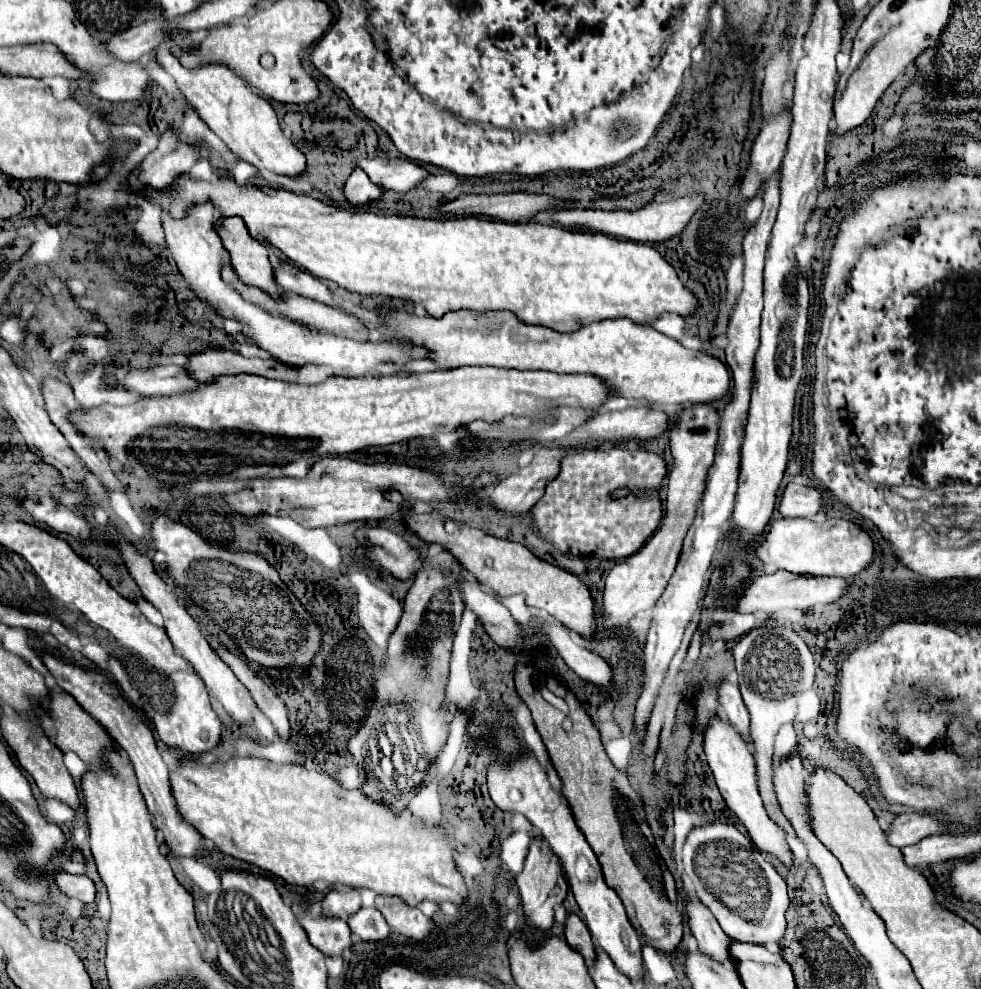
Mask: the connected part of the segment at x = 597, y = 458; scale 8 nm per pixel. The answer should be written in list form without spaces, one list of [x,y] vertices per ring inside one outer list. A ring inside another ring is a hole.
[[[595,449],[595,451],[573,451],[561,459],[559,475],[547,483],[543,497],[531,507],[529,515],[543,539],[553,543],[561,553],[575,557],[601,557],[601,559],[623,559],[639,551],[639,547],[659,529],[665,509],[661,505],[661,485],[667,477],[667,461],[645,449]],[[627,489],[629,495],[615,499],[611,493]]]

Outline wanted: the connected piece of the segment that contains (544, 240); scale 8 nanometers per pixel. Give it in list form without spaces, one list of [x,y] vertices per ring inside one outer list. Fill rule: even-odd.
[[[183,177],[177,185],[171,185],[167,189],[153,189],[153,187],[145,187],[143,195],[149,203],[159,205],[161,209],[169,211],[171,217],[175,219],[183,219],[187,217],[187,213],[195,207],[195,205],[203,205],[203,203],[213,203],[213,207],[219,209],[221,217],[241,217],[249,229],[249,233],[255,239],[265,241],[267,245],[277,247],[281,253],[285,253],[293,265],[297,265],[299,269],[319,277],[319,279],[331,279],[335,283],[339,283],[341,287],[355,291],[355,293],[363,293],[363,295],[385,295],[385,297],[393,297],[393,299],[403,299],[403,301],[411,301],[411,303],[421,303],[427,313],[431,317],[443,317],[447,311],[459,311],[459,309],[471,309],[471,311],[513,311],[517,315],[517,319],[521,323],[531,323],[531,325],[545,325],[557,331],[575,331],[581,329],[583,325],[589,325],[593,321],[603,321],[603,319],[615,319],[615,317],[629,317],[633,323],[651,323],[655,319],[659,319],[663,313],[675,313],[679,317],[691,317],[695,315],[695,311],[699,309],[699,299],[693,291],[689,291],[681,279],[677,277],[675,269],[671,263],[667,263],[657,249],[643,245],[643,243],[633,243],[633,241],[617,241],[609,235],[601,235],[601,233],[589,233],[589,231],[569,231],[563,227],[555,227],[555,225],[543,225],[543,223],[505,223],[505,221],[491,221],[491,219],[479,219],[479,217],[453,217],[453,219],[423,219],[423,217],[405,217],[405,215],[383,215],[383,213],[361,213],[361,211],[351,211],[351,209],[343,209],[343,207],[333,207],[333,205],[325,205],[319,199],[307,197],[307,195],[297,195],[285,189],[273,189],[273,187],[257,187],[257,185],[239,185],[235,183],[231,177],[219,177],[217,183],[209,183],[203,179],[195,179],[195,177]]]

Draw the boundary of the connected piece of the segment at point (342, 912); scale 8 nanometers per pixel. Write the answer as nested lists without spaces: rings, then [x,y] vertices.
[[[333,889],[321,903],[321,913],[325,917],[349,919],[353,913],[361,909],[361,895],[359,889]]]

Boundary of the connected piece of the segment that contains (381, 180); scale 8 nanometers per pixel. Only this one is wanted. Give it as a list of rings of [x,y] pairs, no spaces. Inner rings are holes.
[[[361,159],[357,167],[365,169],[373,181],[383,185],[391,191],[411,191],[419,183],[423,183],[431,173],[421,167],[419,163],[413,163],[411,159]]]

